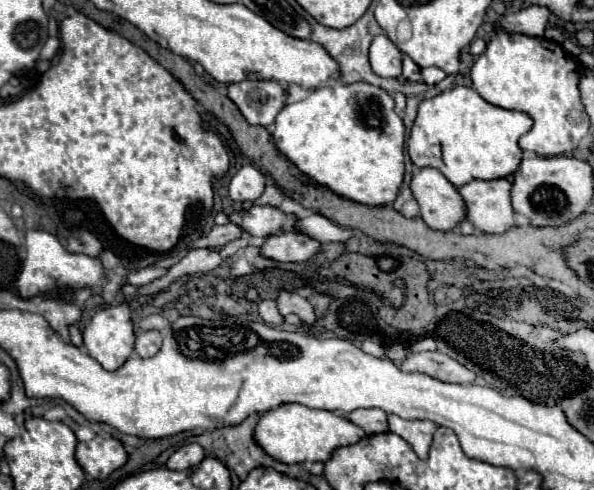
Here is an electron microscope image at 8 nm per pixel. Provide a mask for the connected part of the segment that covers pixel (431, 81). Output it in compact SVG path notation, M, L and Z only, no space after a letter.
M437 67L422 69L421 74L423 75L423 83L428 85L436 85L446 77L446 73Z

